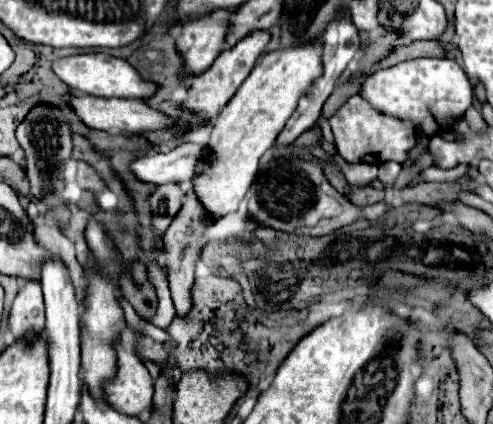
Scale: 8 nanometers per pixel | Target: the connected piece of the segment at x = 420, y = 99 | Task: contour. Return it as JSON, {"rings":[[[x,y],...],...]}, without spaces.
{"rings":[[[418,58],[400,62],[388,70],[374,72],[364,84],[360,94],[380,112],[400,120],[410,120],[418,130],[428,134],[442,134],[448,130],[448,116],[462,116],[474,102],[472,84],[464,70],[446,58]]]}

